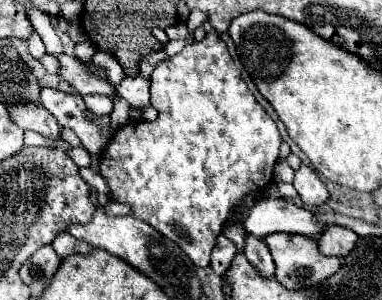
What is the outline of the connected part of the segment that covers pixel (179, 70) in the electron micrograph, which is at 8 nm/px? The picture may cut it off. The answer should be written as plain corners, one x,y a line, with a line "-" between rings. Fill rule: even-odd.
207,32
203,40
193,40
191,44
187,44
177,56
173,58
165,58
163,62
159,62
149,78
151,82
151,104
153,108
159,112
159,116
149,122
149,120
131,120
127,122
125,126
121,126
109,146
105,148
103,156
101,156
101,162
99,162
99,172
101,176
105,178
107,186
109,186
109,198
115,200
115,202
123,202
123,204
129,204
131,206
131,214
147,224
151,224
157,232
161,232
163,236
167,236
169,240
173,240
175,244
179,244
183,248
183,252
195,262
195,266
199,268
205,268
209,266
209,254
215,246
215,238
221,234
225,222
229,220
229,216
233,214
233,210
243,202
243,198
251,192
261,192
263,188
267,188
267,184
271,182
273,178
273,166
275,162
279,160
279,144
281,144
281,136
279,136
279,130
277,130
277,124
273,122
273,118
263,110
263,106
253,98
253,94
249,92
247,84
243,82
241,78
241,72
237,70
237,66
233,64
231,60
231,54
229,54
229,48
227,44
219,38
217,32

